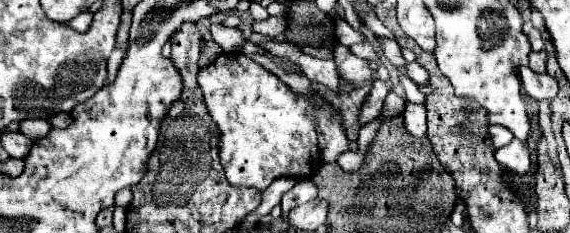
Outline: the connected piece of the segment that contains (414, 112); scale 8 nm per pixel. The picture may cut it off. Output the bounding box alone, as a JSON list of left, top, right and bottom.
[403,103,427,139]

